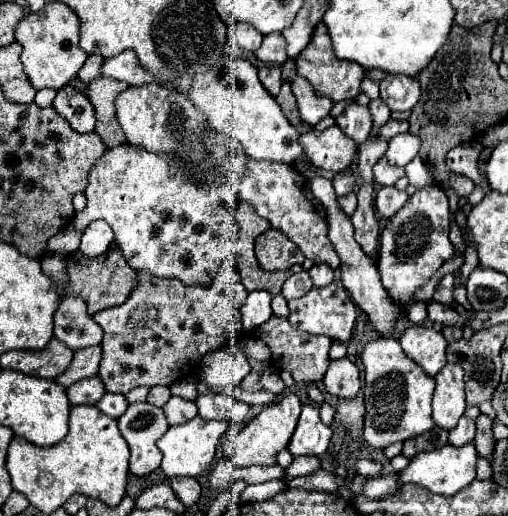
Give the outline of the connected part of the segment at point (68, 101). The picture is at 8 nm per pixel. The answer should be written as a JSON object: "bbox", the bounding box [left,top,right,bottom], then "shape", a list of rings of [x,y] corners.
{"bbox":[53,86,95,134],"shape":[[[73,86],[61,88],[53,100],[53,108],[71,124],[75,132],[89,134],[95,130],[95,110],[85,94]]]}

